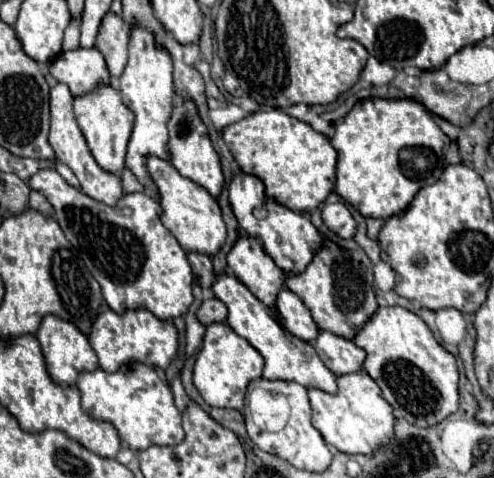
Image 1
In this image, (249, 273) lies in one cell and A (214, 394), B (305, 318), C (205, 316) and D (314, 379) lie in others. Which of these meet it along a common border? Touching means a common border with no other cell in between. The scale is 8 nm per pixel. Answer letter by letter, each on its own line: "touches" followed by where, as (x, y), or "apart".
A: apart
B: touches (276, 296)
C: apart
D: touches (251, 291)

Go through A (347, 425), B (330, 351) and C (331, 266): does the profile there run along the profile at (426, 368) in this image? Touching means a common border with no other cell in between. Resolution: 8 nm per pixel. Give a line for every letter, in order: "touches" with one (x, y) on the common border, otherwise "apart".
A: touches (380, 391)
B: touches (362, 349)
C: touches (366, 322)

